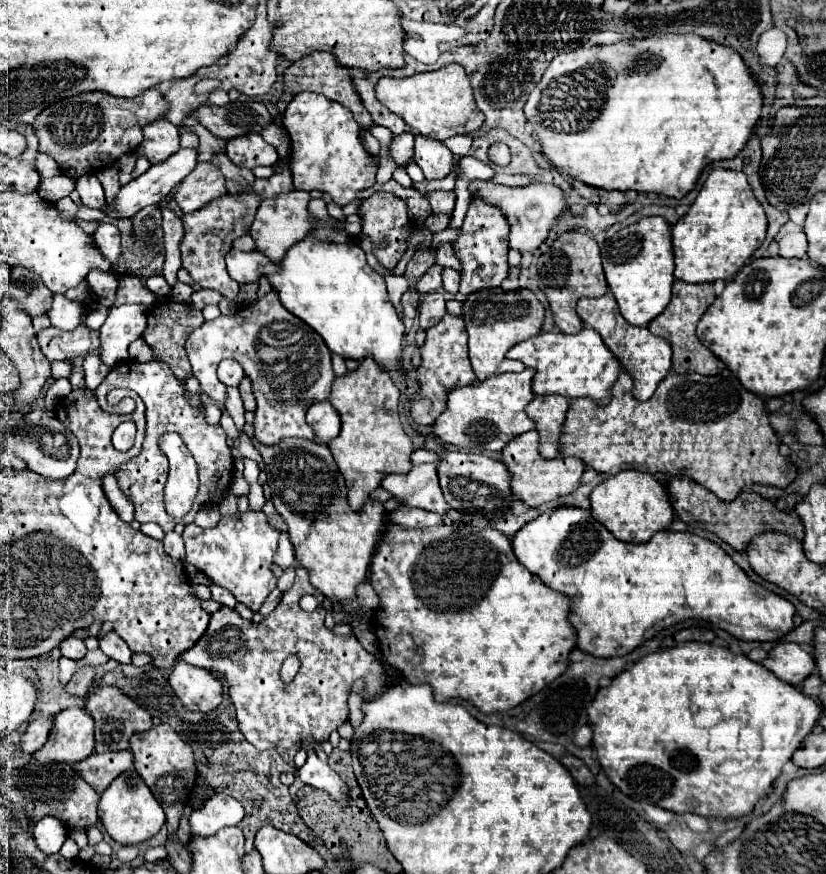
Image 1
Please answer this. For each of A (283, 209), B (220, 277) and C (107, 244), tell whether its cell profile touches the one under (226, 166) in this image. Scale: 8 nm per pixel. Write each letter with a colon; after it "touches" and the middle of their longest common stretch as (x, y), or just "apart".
A: apart
B: touches (242, 191)
C: apart

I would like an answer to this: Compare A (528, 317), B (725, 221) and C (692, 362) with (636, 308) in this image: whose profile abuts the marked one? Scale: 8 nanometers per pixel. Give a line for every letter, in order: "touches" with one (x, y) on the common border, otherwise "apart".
A: apart
B: touches (673, 252)
C: touches (666, 306)

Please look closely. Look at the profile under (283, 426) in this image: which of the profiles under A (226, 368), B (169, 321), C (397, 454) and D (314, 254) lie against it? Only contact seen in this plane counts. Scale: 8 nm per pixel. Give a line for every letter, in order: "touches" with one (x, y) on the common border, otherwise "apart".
A: touches (232, 359)
B: touches (186, 350)
C: touches (330, 388)
D: touches (302, 321)

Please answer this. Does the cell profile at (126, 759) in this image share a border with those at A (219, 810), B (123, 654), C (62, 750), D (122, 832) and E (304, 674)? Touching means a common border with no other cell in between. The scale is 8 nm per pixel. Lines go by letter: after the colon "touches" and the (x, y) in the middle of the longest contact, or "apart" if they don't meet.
A: apart
B: apart
C: touches (83, 759)
D: touches (116, 777)
E: apart

